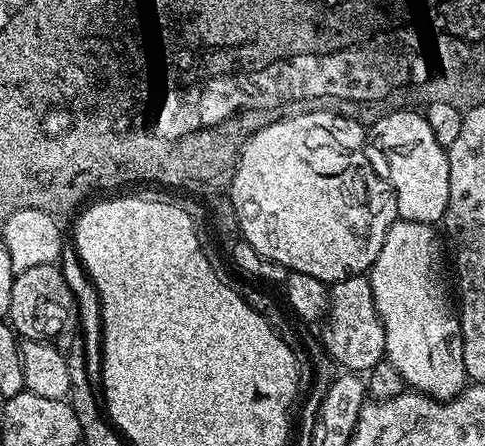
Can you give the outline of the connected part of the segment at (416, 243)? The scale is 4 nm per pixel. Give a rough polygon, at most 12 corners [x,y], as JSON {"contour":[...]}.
{"contour":[[394,222],[370,269],[389,360],[413,391],[467,387],[435,227]]}

